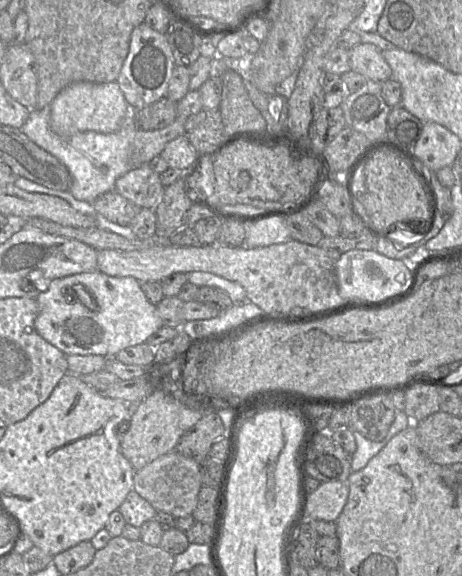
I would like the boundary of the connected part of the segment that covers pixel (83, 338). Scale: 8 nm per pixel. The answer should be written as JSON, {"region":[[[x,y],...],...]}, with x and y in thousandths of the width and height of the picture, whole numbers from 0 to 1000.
{"region":[[[216,470],[182,472],[115,484],[100,505],[78,516],[84,543],[76,554],[82,580],[145,616],[219,616],[247,622],[262,608],[312,595],[346,571],[351,556],[338,530],[316,517],[290,481],[249,481]]]}

